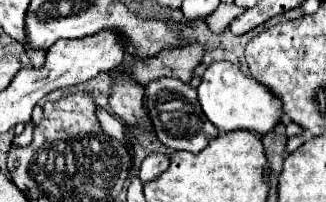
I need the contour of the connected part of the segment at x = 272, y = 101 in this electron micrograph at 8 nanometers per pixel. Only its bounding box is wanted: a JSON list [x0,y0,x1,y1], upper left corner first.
[198,61,280,135]

